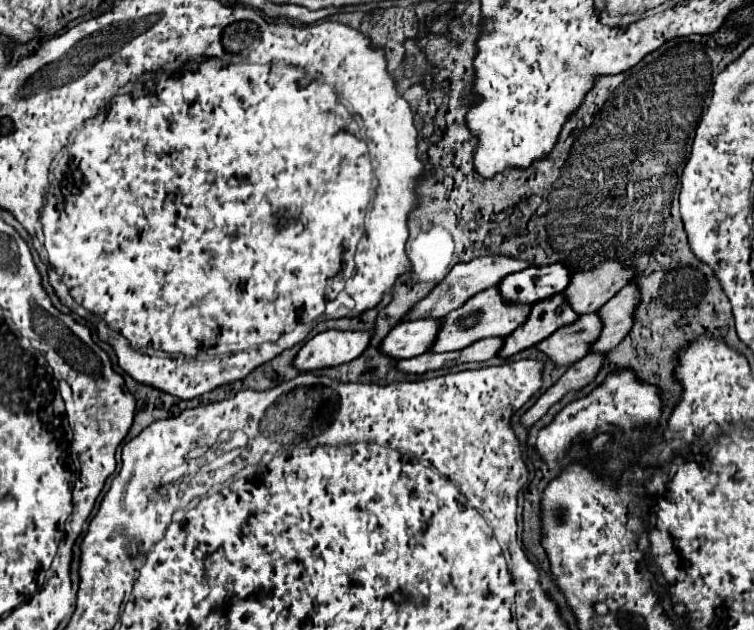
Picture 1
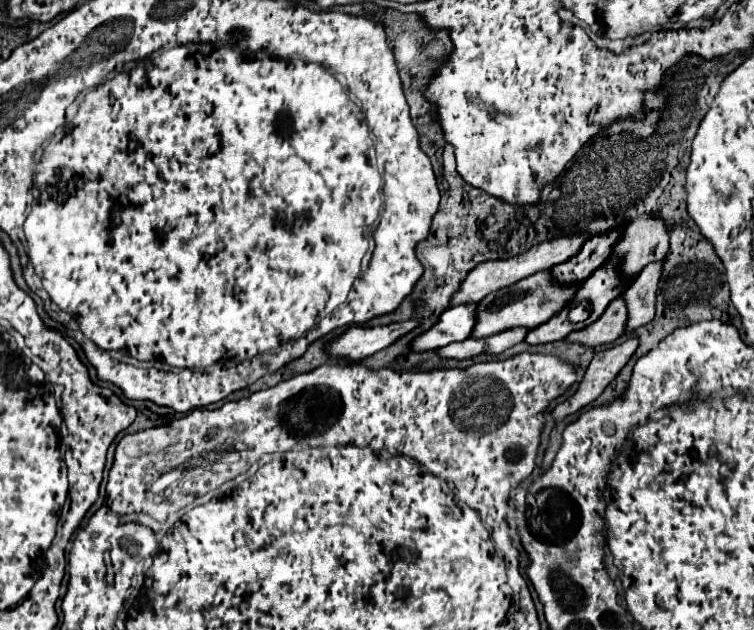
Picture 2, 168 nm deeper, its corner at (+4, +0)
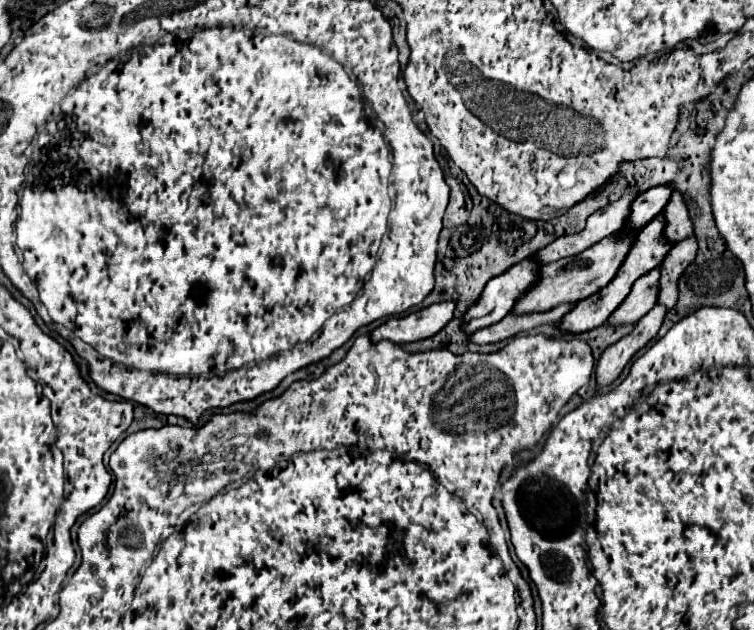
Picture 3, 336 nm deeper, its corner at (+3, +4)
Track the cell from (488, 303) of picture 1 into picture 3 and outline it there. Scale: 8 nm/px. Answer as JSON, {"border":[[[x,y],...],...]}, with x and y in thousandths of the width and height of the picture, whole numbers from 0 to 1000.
{"border":[[[842,371],[808,375],[765,406],[755,406],[755,410],[744,410],[731,419],[720,419],[712,451],[707,451],[707,457],[702,457],[702,463],[696,463],[696,470],[691,470],[691,476],[686,476],[686,483],[680,486],[680,498],[725,495],[741,483],[763,483],[768,476],[776,476],[776,473],[792,467],[818,435],[818,425],[829,413],[840,381],[842,381]]]}

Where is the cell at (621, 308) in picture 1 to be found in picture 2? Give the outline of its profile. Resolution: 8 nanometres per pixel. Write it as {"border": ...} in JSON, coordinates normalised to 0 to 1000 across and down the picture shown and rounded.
{"border":[[[881,413],[859,419],[838,448],[838,454],[825,467],[833,476],[833,527],[841,527],[844,521],[859,514],[867,508],[870,498],[870,463],[873,448],[878,438]]]}

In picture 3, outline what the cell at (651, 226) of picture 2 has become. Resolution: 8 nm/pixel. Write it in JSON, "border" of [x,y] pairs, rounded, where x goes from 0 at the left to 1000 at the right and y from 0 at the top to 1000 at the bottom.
{"border":[[[893,305],[893,311],[887,314],[887,324],[879,330],[877,343],[882,346],[879,378],[887,381],[887,387],[898,387],[898,381],[908,381],[908,378],[919,375],[919,359],[916,359],[908,321],[901,305]]]}

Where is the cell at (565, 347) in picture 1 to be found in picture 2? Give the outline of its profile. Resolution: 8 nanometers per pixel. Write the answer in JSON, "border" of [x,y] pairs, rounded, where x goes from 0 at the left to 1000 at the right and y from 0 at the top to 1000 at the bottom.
{"border":[[[817,473],[804,495],[782,517],[759,527],[751,540],[769,543],[775,549],[798,549],[820,540],[830,530],[830,511],[833,511],[833,492],[828,473]]]}

